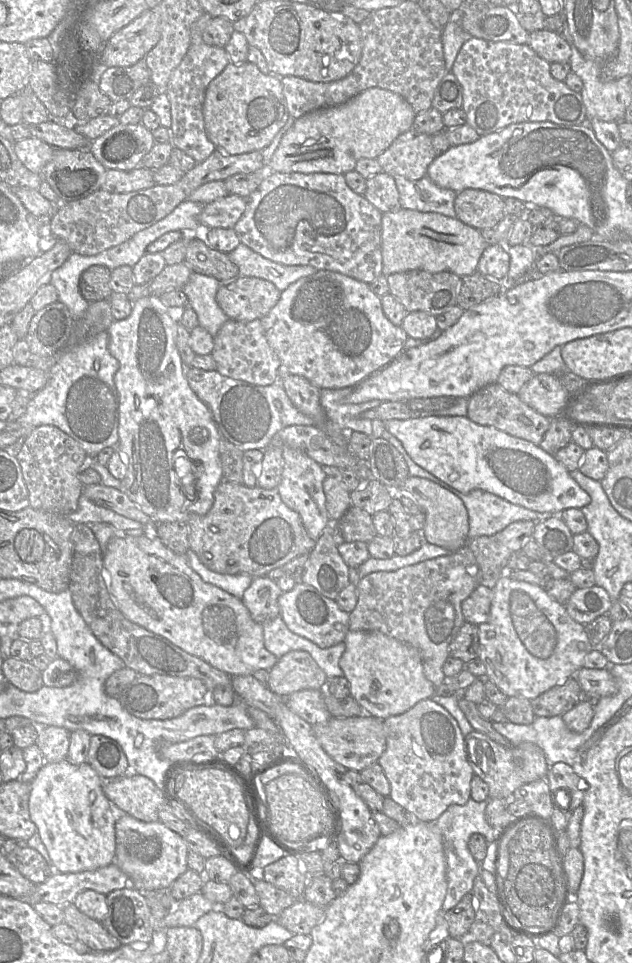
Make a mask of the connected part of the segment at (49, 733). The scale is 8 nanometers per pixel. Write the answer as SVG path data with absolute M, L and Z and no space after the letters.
M36 726L36 745L41 750L45 763L57 763L66 760L69 750L70 732L62 727Z

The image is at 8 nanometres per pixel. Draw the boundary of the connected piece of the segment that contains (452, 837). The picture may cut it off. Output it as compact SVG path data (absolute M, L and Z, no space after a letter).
M469 798L466 804L450 805L434 822L442 837L444 854L446 857L446 880L447 892L442 905L442 912L447 912L453 908L464 895L471 893L474 880L480 875L481 865L472 856L468 841L473 833L483 835L488 843L494 842L496 838L495 830L486 820L485 809L487 800L476 802Z

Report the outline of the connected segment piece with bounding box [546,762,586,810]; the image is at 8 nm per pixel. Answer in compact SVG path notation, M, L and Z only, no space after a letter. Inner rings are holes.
M563 762L555 763L548 769L546 778L551 791L551 799L555 791L565 789L571 796L570 810L575 810L583 804L586 783L575 773L572 766Z

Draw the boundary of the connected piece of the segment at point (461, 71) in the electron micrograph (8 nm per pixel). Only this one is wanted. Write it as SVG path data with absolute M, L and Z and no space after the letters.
M468 38L462 45L451 72L462 87L462 109L469 124L480 136L499 131L519 122L549 121L561 125L588 123L581 94L571 90L564 81L556 80L550 73L550 63L539 57L528 44L505 41L487 41Z

